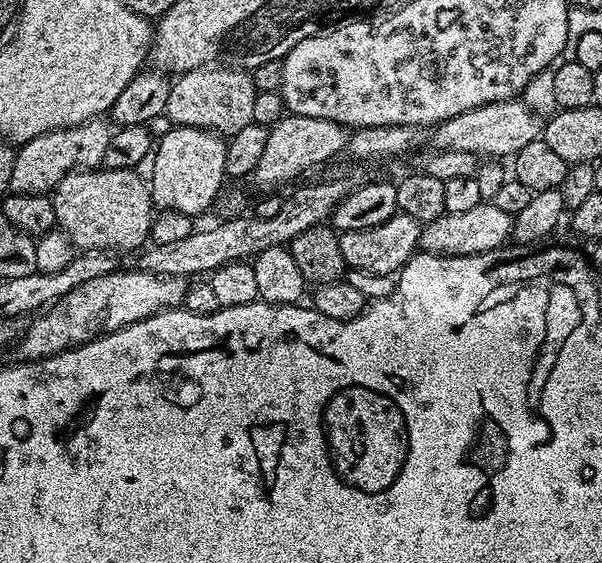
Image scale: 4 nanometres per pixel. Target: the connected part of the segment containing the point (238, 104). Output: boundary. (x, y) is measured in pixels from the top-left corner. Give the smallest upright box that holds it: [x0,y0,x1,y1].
[165,64,257,136]

